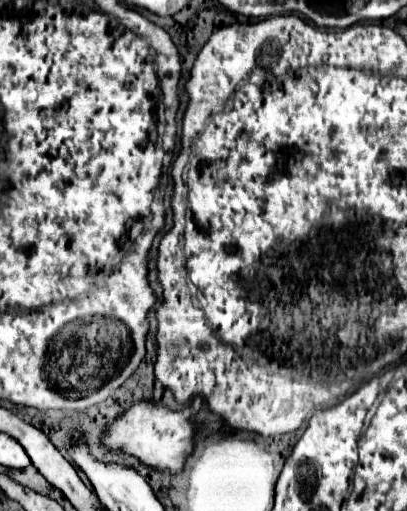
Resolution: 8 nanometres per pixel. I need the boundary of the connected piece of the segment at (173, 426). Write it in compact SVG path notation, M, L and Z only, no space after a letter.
M195 398L181 412L173 412L167 406L151 406L151 400L135 402L119 420L115 420L105 432L105 446L109 452L123 450L137 456L141 462L155 466L159 470L169 470L171 474L181 472L185 458L193 450L193 424L191 416L203 408L201 398Z

